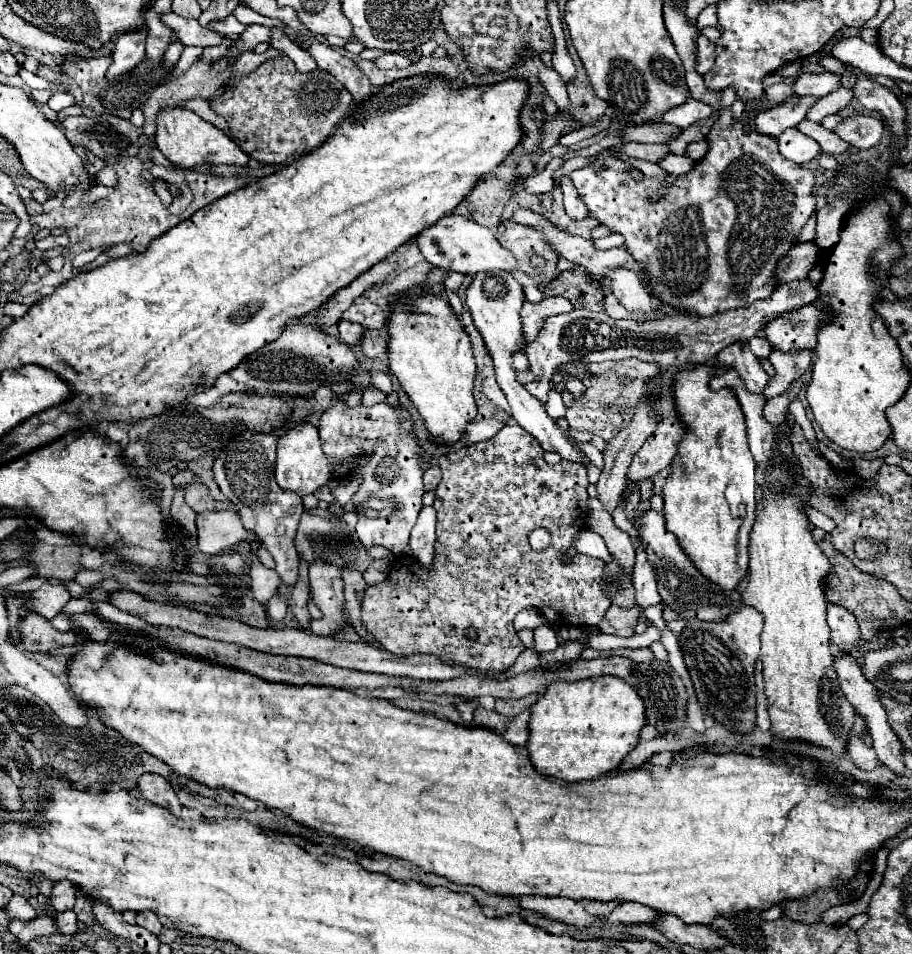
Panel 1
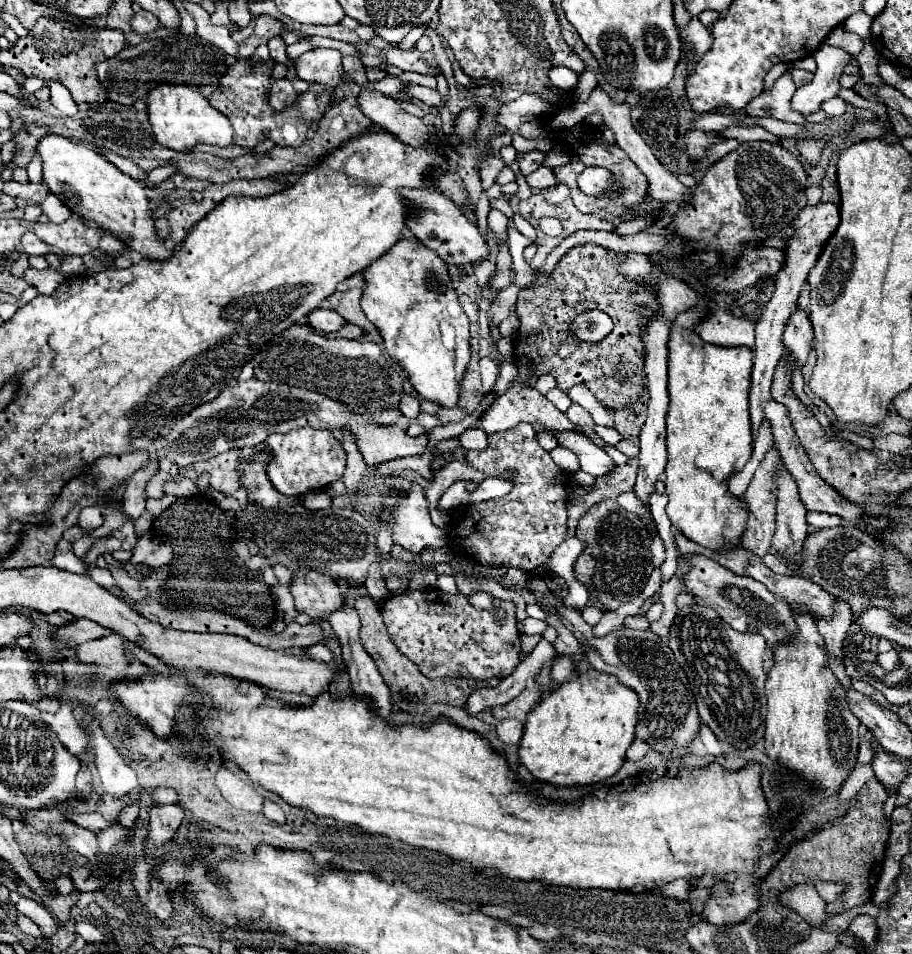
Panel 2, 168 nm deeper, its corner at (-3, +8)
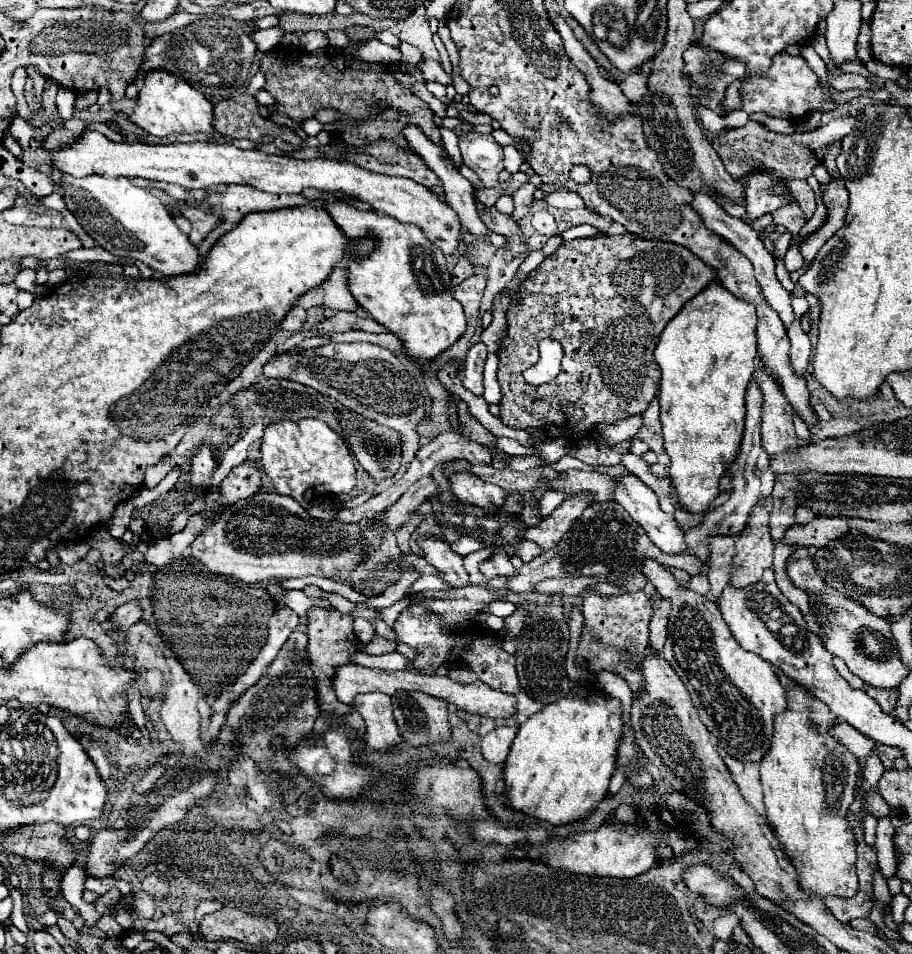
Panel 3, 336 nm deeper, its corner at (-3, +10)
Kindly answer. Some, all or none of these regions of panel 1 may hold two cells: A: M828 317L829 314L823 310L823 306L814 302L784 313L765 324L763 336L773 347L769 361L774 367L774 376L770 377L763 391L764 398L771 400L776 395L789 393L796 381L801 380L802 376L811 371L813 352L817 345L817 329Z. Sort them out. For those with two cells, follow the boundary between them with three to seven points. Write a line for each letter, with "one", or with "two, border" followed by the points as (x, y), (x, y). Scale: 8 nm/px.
A: two, border (773, 348), (783, 351), (797, 351), (808, 348), (812, 352)

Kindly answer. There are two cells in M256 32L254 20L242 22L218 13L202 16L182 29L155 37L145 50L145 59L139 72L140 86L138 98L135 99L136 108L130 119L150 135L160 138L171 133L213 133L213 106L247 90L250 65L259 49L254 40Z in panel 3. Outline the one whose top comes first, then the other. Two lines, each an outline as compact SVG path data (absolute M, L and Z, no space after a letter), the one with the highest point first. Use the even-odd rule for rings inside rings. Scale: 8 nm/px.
M220 13L202 16L200 19L165 33L151 40L145 50L139 76L152 69L160 68L184 79L186 83L204 94L212 104L227 98L234 98L247 90L248 73L252 59L258 51L254 34L257 28L254 20L239 21Z
M160 68L152 69L140 77L136 108L130 119L144 131L155 137L171 133L213 133L213 106L201 91L192 88L184 79Z

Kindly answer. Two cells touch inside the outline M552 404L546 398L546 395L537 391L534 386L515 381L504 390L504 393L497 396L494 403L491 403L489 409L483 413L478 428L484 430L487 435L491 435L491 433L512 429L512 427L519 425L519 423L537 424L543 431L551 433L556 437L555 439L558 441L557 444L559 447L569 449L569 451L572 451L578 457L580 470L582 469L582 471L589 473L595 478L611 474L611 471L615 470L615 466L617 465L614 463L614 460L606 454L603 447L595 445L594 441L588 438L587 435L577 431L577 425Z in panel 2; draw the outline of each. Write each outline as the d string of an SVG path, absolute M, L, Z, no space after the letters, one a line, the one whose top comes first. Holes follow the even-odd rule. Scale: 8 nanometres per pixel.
M515 381L504 390L504 393L497 396L494 403L491 403L489 409L483 413L478 428L484 430L487 435L504 431L505 429L512 429L519 423L537 424L538 427L551 429L551 431L575 430L577 425L552 404L546 398L546 395L537 391L534 386Z
M542 428L546 433L551 433L556 437L559 447L564 447L572 451L578 457L580 470L589 473L592 477L598 478L611 474L615 470L614 460L604 451L603 447L595 445L587 435L575 430L551 431Z

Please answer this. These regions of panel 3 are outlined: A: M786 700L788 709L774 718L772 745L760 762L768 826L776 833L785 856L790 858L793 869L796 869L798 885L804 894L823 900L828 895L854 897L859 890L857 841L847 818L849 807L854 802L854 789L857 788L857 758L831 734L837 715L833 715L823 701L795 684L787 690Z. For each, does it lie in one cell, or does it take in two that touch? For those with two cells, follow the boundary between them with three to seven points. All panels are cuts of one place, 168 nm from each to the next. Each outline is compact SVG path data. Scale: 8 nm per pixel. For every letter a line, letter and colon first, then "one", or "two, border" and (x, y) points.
A: one

